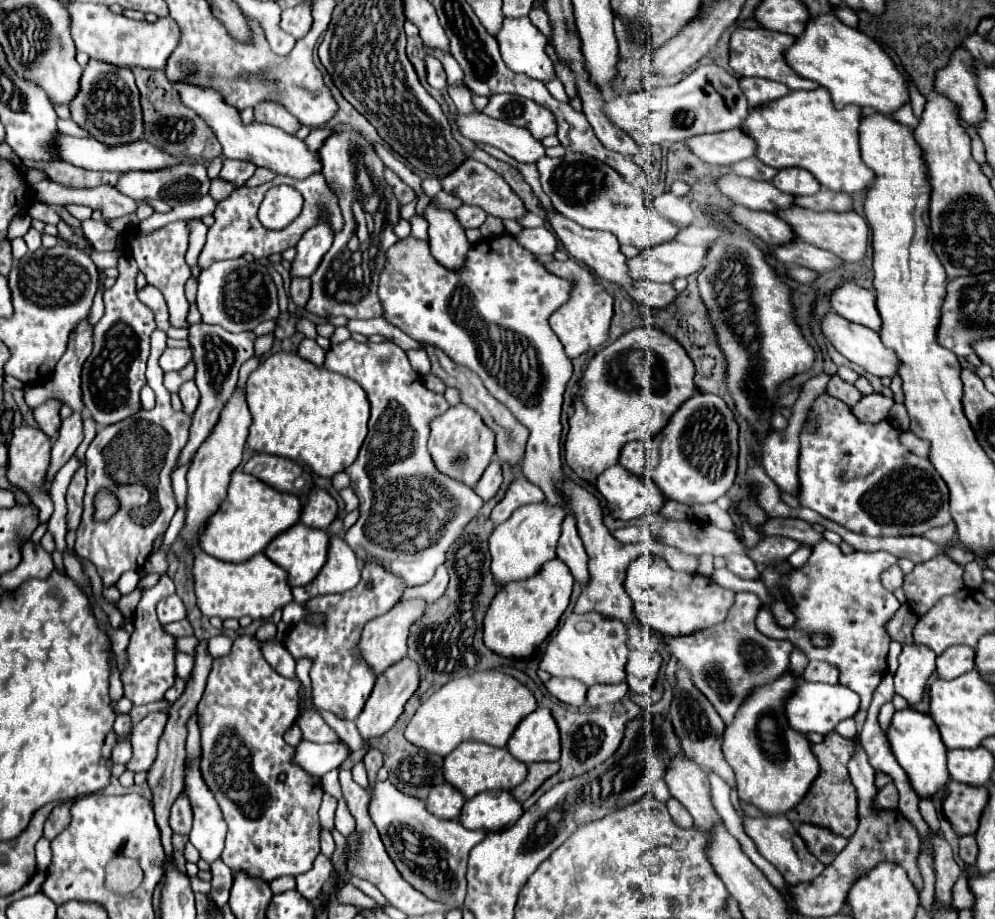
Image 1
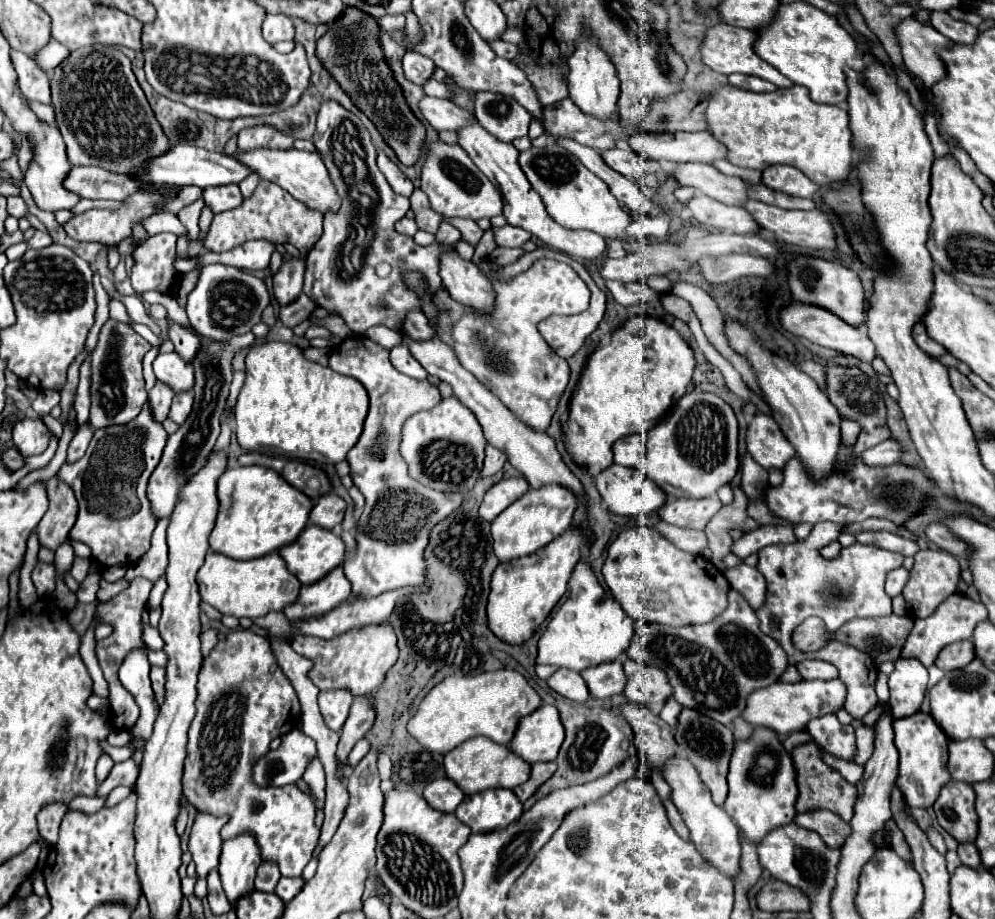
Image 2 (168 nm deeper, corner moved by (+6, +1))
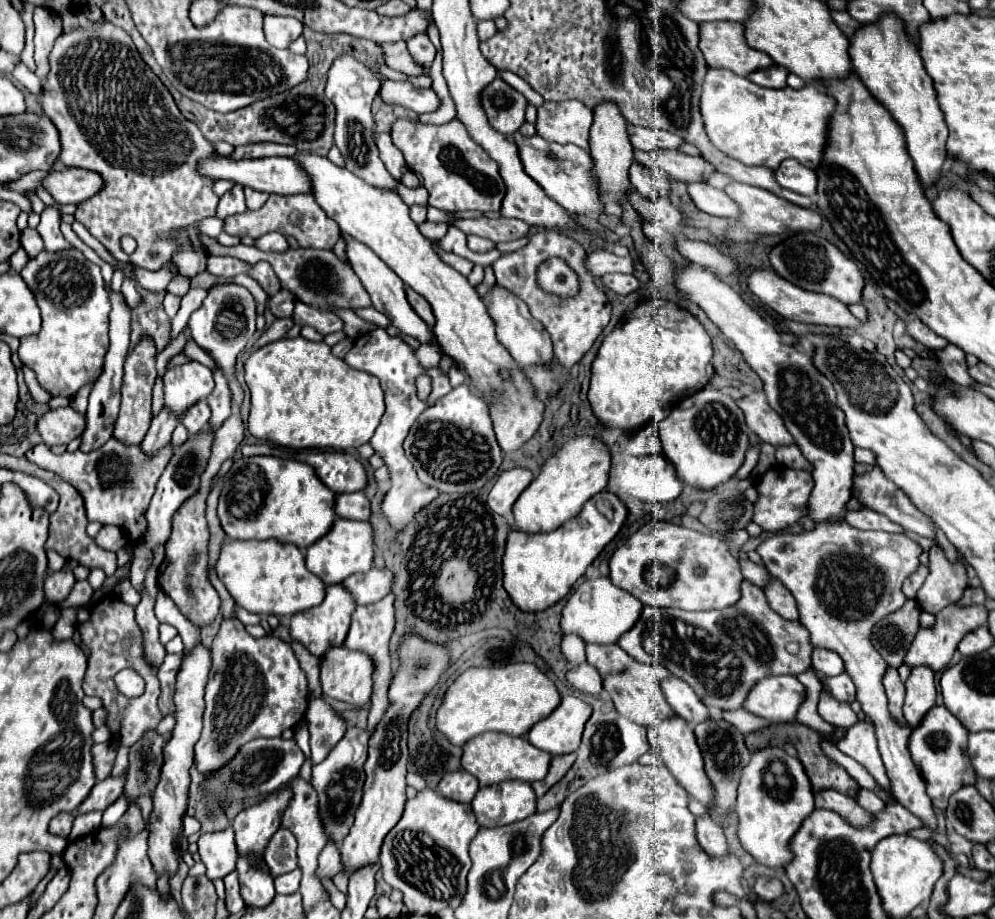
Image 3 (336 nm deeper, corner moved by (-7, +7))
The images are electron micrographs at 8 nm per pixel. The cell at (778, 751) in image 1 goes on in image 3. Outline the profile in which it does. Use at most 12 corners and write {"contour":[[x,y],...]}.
{"contour":[[752,753],[738,787],[738,841],[784,869],[814,811],[802,763]]}

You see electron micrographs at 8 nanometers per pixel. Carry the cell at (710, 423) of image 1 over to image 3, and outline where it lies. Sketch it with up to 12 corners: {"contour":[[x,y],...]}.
{"contour":[[722,391],[658,423],[664,457],[696,489],[736,475],[744,413]]}

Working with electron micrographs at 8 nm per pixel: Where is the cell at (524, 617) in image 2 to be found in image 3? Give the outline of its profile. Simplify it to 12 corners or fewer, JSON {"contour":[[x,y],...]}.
{"contour":[[610,491],[550,533],[510,529],[504,589],[560,601],[628,515]]}

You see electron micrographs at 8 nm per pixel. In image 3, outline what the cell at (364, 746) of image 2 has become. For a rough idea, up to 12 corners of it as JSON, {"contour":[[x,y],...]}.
{"contour":[[394,595],[356,607],[346,647],[374,659],[368,731],[386,711]]}

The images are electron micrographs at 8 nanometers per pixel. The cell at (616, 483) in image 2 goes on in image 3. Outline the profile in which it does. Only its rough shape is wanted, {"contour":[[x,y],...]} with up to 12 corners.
{"contour":[[660,453],[614,467],[622,491],[668,503],[684,489]]}

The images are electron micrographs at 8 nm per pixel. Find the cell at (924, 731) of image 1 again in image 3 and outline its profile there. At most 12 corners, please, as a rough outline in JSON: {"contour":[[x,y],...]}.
{"contour":[[934,705],[912,731],[912,761],[928,797],[974,785],[966,753],[968,729]]}

